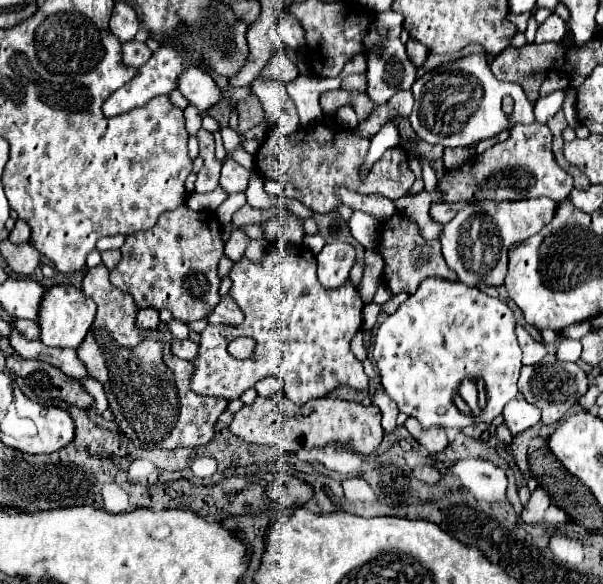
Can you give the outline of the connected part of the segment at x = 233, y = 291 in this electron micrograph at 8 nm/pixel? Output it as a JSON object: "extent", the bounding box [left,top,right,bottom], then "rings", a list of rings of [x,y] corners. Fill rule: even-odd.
{"extent":[191,242,369,404],"rings":[[[269,242],[261,262],[253,262],[247,256],[237,260],[229,272],[229,278],[233,282],[229,288],[229,294],[231,298],[235,298],[245,318],[239,326],[207,324],[207,328],[201,332],[199,352],[191,360],[195,366],[195,372],[191,374],[191,388],[197,394],[235,400],[245,390],[253,388],[265,376],[283,378],[285,392],[289,400],[293,400],[295,404],[305,404],[313,398],[323,398],[337,386],[369,390],[369,378],[363,372],[363,364],[361,360],[355,358],[355,354],[349,348],[351,338],[359,332],[361,322],[363,322],[361,320],[363,300],[351,280],[347,280],[343,286],[333,288],[333,290],[321,288],[317,280],[317,258],[313,256],[313,252],[303,244],[279,244],[279,242]],[[239,336],[251,336],[257,340],[257,346],[251,358],[239,360],[229,354],[227,350],[229,342]]]}

